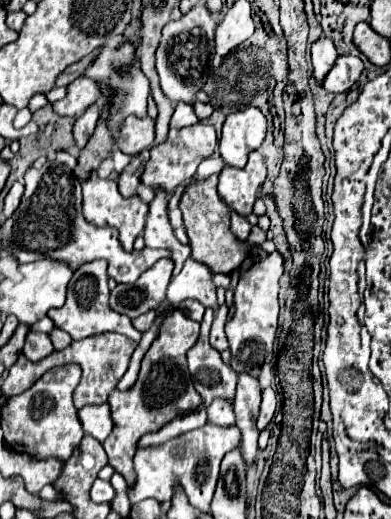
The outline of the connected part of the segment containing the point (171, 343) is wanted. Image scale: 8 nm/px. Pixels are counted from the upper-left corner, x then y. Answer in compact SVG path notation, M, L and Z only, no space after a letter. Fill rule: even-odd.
M175 310L171 316L167 316L161 324L159 336L147 350L141 372L137 382L131 390L119 392L113 390L109 396L109 408L113 418L113 432L109 434L107 442L103 442L103 448L109 458L109 466L113 466L115 472L119 472L127 486L135 484L135 470L133 470L133 454L137 450L137 442L145 432L157 432L165 424L169 424L177 414L191 412L203 404L203 398L195 392L191 384L191 376L187 372L187 350L195 344L199 336L199 324L187 318L181 310ZM149 402L149 410L147 410Z

